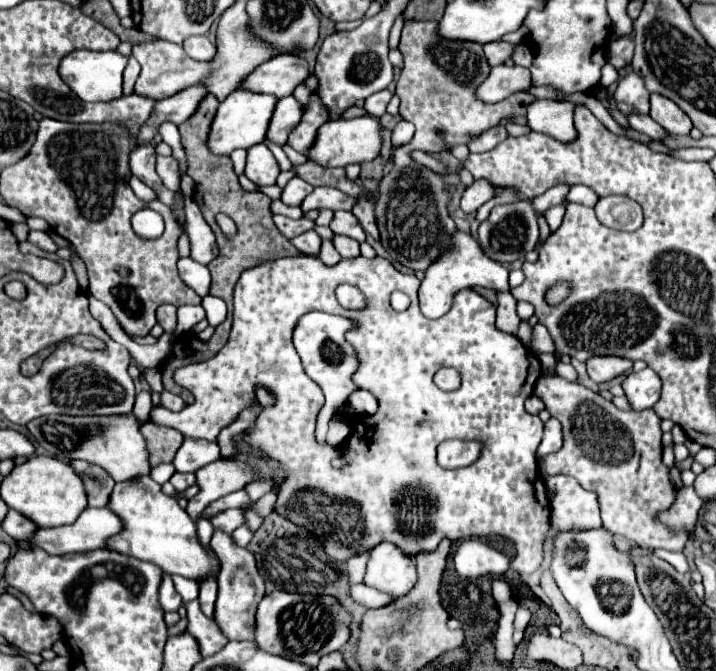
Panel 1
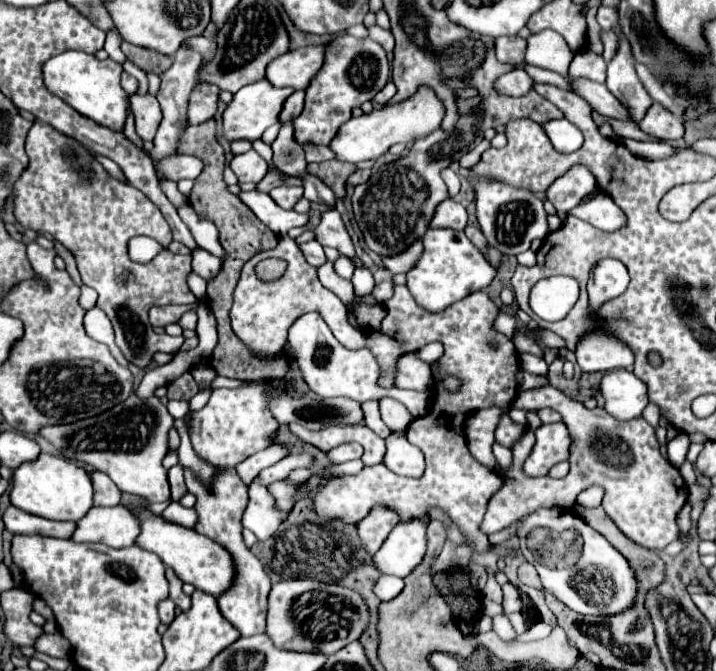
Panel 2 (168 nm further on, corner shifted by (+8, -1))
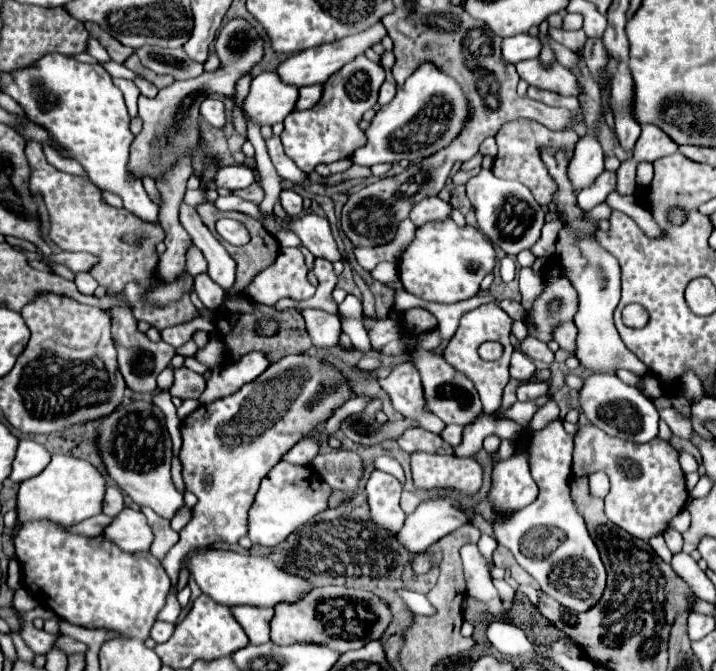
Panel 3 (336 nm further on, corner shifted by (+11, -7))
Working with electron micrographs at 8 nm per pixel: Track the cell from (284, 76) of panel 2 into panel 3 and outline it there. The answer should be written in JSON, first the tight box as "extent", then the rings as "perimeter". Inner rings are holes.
{"extent":[276,22,386,88],"perimeter":[[[376,22],[374,26],[370,26],[368,30],[356,34],[356,36],[348,36],[348,38],[330,42],[330,44],[322,44],[322,46],[308,48],[308,50],[302,50],[302,52],[298,52],[298,54],[292,54],[290,58],[286,58],[286,60],[276,68],[276,74],[280,76],[282,82],[292,84],[292,86],[296,86],[296,88],[312,86],[312,84],[322,84],[324,80],[328,80],[328,76],[332,76],[332,72],[340,70],[340,68],[346,64],[346,60],[350,60],[350,58],[356,56],[356,54],[362,54],[362,52],[364,52],[366,48],[370,48],[374,42],[380,42],[384,34],[386,34],[384,24],[382,24],[382,22]]]}

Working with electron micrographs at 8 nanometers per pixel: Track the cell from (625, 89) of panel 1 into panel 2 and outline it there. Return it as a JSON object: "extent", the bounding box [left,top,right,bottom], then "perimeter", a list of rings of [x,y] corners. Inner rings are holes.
{"extent":[607,24,653,124],"perimeter":[[[615,24],[615,34],[619,36],[619,48],[607,64],[607,88],[619,102],[623,102],[623,106],[627,106],[627,112],[639,124],[653,100],[637,78],[631,46],[627,46],[627,38],[623,38],[619,24]]]}

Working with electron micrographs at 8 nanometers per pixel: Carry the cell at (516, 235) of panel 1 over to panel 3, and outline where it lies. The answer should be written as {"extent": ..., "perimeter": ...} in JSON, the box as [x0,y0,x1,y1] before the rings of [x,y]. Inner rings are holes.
{"extent":[466,170,544,256],"perimeter":[[[482,170],[478,176],[466,182],[466,196],[476,210],[478,230],[508,256],[516,256],[520,250],[532,248],[538,242],[540,230],[544,226],[544,210],[524,184],[502,180],[490,170]]]}

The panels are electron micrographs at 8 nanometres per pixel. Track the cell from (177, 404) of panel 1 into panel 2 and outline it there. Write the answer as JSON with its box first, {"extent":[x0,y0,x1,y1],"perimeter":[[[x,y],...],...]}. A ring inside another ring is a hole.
{"extent":[167,400,189,418],"perimeter":[[[171,400],[167,404],[167,408],[169,408],[169,414],[173,418],[183,418],[189,412],[189,402],[187,400]]]}

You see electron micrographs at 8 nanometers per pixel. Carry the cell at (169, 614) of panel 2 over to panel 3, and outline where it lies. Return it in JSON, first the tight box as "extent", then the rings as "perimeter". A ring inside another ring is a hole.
{"extent":[150,620,174,642],"perimeter":[[[158,620],[158,622],[152,626],[150,636],[152,636],[156,642],[166,642],[166,640],[172,636],[172,632],[174,632],[174,624]]]}

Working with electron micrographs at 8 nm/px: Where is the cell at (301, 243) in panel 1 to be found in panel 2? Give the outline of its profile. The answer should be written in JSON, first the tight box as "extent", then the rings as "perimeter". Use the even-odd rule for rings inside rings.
{"extent":[301,240,327,266],"perimeter":[[[311,240],[307,244],[301,244],[301,252],[305,254],[305,258],[307,258],[307,262],[311,266],[323,266],[327,262],[325,252],[323,252],[323,246],[317,240]]]}

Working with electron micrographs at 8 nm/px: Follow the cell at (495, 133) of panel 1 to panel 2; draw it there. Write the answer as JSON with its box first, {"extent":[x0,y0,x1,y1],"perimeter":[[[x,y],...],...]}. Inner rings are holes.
{"extent":[459,140,489,168],"perimeter":[[[483,140],[479,146],[475,146],[471,152],[467,152],[467,154],[459,160],[459,164],[461,164],[463,168],[473,168],[473,166],[481,160],[481,154],[483,154],[487,148],[489,148],[489,140]]]}

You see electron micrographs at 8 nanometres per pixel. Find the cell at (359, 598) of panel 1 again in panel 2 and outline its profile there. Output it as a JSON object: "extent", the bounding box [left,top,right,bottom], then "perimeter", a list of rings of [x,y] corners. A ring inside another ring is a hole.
{"extent":[373,576,403,600],"perimeter":[[[381,576],[373,590],[381,600],[391,600],[403,590],[403,580],[401,578],[391,578],[391,576]]]}

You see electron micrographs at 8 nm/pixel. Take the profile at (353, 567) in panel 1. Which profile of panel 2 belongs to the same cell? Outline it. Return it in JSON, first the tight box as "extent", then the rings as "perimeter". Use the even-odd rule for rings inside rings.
{"extent":[357,506,399,554],"perimeter":[[[373,506],[371,514],[367,514],[367,518],[363,518],[363,522],[359,522],[359,526],[357,526],[363,548],[369,554],[375,554],[397,522],[399,522],[399,516],[395,516],[395,512],[391,508]]]}

